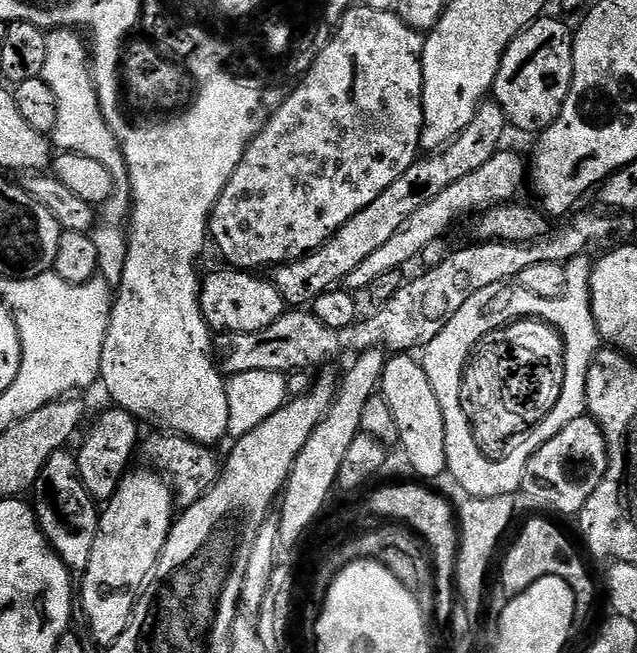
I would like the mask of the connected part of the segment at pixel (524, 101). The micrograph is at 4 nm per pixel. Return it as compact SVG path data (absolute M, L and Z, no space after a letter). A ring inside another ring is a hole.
M541 18L523 28L508 44L491 95L502 106L504 117L514 130L539 134L560 117L574 74L573 39L570 28L568 32L562 21Z

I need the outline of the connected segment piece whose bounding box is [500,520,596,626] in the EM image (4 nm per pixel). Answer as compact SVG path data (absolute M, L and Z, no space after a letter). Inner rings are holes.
M532 520L520 532L520 537L512 544L512 549L504 556L504 565L500 568L500 584L504 587L505 597L511 598L522 594L538 578L562 578L576 596L576 624L582 626L592 612L592 603L596 600L596 584L588 573L582 557L576 548L564 537L564 532L548 520Z

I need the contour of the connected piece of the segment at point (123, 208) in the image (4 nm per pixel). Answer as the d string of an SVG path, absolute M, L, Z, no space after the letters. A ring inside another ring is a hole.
M58 28L48 32L46 42L46 66L44 79L54 90L54 98L58 102L58 126L50 134L50 140L60 152L77 152L86 158L94 158L94 162L102 162L106 170L110 170L112 187L117 197L102 206L102 220L95 229L94 239L100 255L99 275L119 278L126 270L126 254L128 253L128 232L126 221L132 211L132 187L130 186L130 170L126 166L126 158L122 154L116 135L100 109L100 99L96 93L96 81L92 79L90 67L90 48L79 31L70 28Z

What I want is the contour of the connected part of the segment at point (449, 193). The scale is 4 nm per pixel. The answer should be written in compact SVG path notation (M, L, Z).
M501 150L490 158L490 162L478 166L474 174L466 174L466 178L458 178L458 182L450 182L442 194L430 198L426 206L418 206L414 214L407 222L394 234L389 241L385 242L379 250L374 250L366 262L358 265L358 270L354 270L343 282L343 287L353 294L360 294L360 291L371 289L372 283L382 274L400 272L403 264L408 264L412 259L423 257L426 246L435 240L443 240L449 234L452 223L470 212L485 208L495 208L497 204L511 204L517 199L520 192L520 183L526 180L526 160L516 152Z

